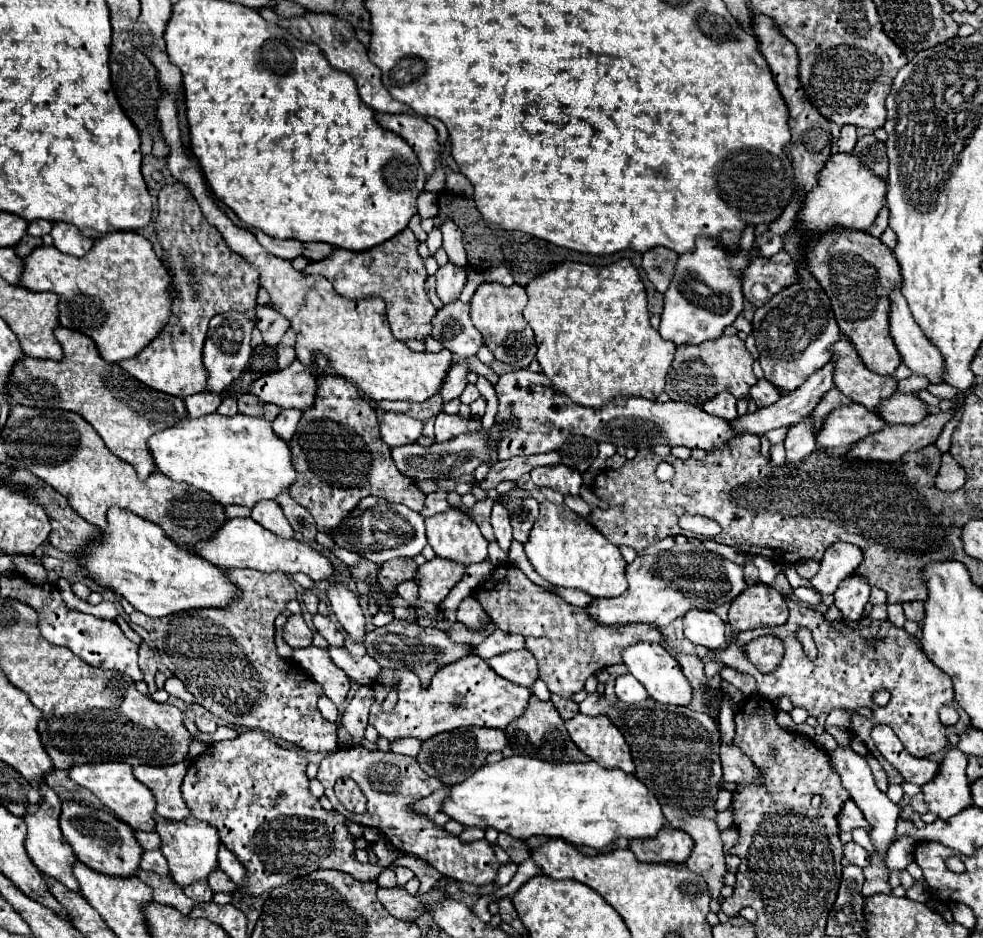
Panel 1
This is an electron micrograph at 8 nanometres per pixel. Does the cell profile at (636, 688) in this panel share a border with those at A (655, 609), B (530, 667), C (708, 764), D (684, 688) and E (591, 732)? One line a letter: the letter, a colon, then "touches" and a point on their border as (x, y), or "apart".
A: apart
B: apart
C: touches (633, 704)
D: touches (641, 683)
E: apart

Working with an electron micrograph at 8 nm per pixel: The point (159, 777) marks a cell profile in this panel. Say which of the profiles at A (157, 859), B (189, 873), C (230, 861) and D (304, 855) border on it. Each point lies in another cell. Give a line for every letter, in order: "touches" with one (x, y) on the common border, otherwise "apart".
A: apart
B: touches (173, 820)
C: apart
D: touches (181, 790)

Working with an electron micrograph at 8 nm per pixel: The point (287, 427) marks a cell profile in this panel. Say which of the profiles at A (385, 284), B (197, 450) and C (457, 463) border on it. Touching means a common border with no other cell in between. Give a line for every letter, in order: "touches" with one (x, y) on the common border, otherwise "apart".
A: apart
B: touches (277, 434)
C: apart

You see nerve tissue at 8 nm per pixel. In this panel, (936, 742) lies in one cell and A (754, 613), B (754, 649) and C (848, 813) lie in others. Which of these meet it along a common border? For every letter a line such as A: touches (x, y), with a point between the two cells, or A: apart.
A: touches (770, 625)
B: touches (754, 664)
C: apart

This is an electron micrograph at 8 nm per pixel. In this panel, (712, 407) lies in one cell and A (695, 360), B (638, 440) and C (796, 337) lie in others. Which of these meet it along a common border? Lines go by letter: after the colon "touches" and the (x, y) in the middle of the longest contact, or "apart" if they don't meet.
A: touches (721, 392)
B: touches (714, 415)
C: apart

